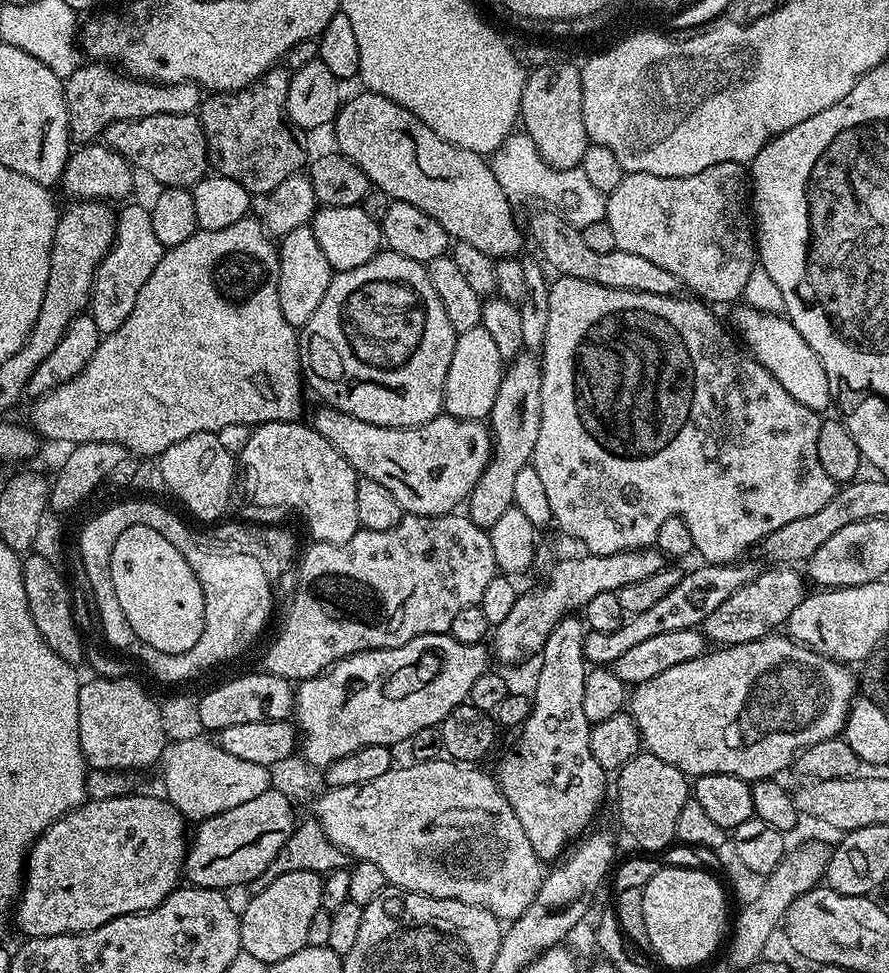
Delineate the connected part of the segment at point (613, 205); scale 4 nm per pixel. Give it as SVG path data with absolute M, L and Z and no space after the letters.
M722 162L718 166L710 166L698 174L690 174L689 176L655 176L645 172L629 172L622 178L622 182L618 182L616 189L607 193L606 199L606 219L610 230L614 230L614 242L617 248L630 254L639 254L642 258L648 259L649 262L662 266L662 270L666 270L669 274L674 274L674 278L678 278L681 285L693 297L699 298L709 305L717 306L716 304L732 303L732 305L735 305L743 297L750 272L758 265L754 220L750 215L750 172L745 165L735 164L734 162Z

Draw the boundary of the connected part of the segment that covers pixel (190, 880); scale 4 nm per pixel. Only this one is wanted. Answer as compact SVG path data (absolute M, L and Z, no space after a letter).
M270 787L250 802L199 821L184 853L183 875L187 883L197 888L221 890L236 888L239 884L247 886L274 862L274 854L282 850L286 838L290 838L296 828L298 816L292 813L292 807L293 801L286 794Z

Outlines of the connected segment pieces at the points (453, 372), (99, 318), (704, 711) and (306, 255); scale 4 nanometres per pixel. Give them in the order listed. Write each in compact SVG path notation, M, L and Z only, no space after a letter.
M482 326L459 333L450 358L450 370L446 370L443 411L459 420L487 421L494 410L494 398L498 398L505 367L506 361L498 354L494 338Z
M127 204L116 212L116 240L94 274L90 315L101 334L118 330L122 322L130 318L130 310L134 310L134 301L138 299L138 290L146 286L146 278L154 274L154 266L158 266L166 251L154 234L151 211L145 205L143 208L140 204Z
M773 634L763 636L761 640L746 642L745 644L730 644L717 647L715 650L705 651L703 656L681 662L650 678L649 681L635 685L630 692L630 714L640 731L643 747L653 752L662 762L670 762L670 766L678 766L678 770L689 778L705 776L706 774L730 774L749 782L757 780L771 780L779 777L784 767L795 761L797 754L814 746L817 742L837 739L843 733L844 722L848 717L851 702L858 695L858 680L847 663L839 660L830 660L818 654L814 649L807 648L805 644L798 644L787 634Z
M308 224L290 230L278 244L280 269L278 270L278 306L282 306L282 315L294 329L303 329L305 324L314 318L314 310L318 310L322 298L326 298L326 290L334 275L330 262L326 262L326 254L322 254L322 246L318 246L318 238Z

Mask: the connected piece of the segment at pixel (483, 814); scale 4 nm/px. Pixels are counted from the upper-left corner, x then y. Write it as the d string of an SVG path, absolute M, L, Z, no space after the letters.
M441 758L430 762L408 762L405 768L394 766L386 774L374 778L374 782L366 782L362 786L342 786L321 791L314 800L314 805L316 804L314 819L322 826L324 837L335 848L341 848L343 852L348 853L349 857L356 860L374 862L374 866L378 866L378 870L382 870L385 881L391 887L393 884L393 889L402 892L417 892L423 896L433 896L443 900L457 900L466 902L470 906L482 906L486 910L490 910L490 914L494 914L501 922L511 922L517 920L526 911L530 902L534 902L544 881L546 868L540 856L534 854L534 846L530 846L530 838L526 838L526 830L522 830L520 816L514 814L514 806L510 806L499 783L493 777L491 780L486 773L479 772L478 769L479 767L465 766L451 758Z

